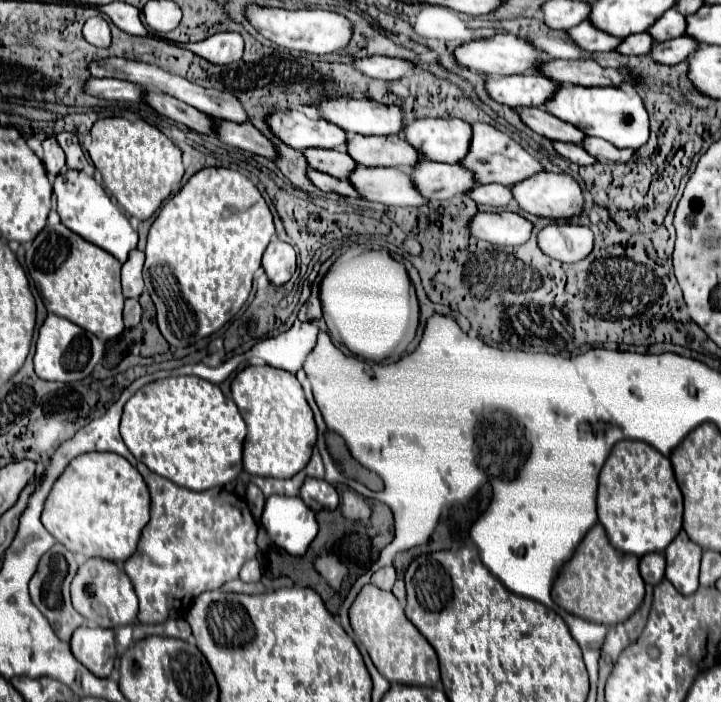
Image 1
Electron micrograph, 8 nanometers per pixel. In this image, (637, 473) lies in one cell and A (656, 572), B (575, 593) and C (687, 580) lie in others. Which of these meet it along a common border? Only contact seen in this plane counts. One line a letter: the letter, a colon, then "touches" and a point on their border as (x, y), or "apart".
A: touches (650, 552)
B: touches (613, 545)
C: touches (672, 540)

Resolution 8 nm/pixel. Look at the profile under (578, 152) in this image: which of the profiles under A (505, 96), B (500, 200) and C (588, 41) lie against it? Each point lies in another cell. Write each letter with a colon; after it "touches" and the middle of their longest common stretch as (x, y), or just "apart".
A: apart
B: apart
C: apart

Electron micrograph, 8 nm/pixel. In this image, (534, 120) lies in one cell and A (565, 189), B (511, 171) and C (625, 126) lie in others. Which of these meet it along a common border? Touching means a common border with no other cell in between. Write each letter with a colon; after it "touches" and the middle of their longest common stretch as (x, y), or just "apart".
A: apart
B: apart
C: touches (566, 120)

